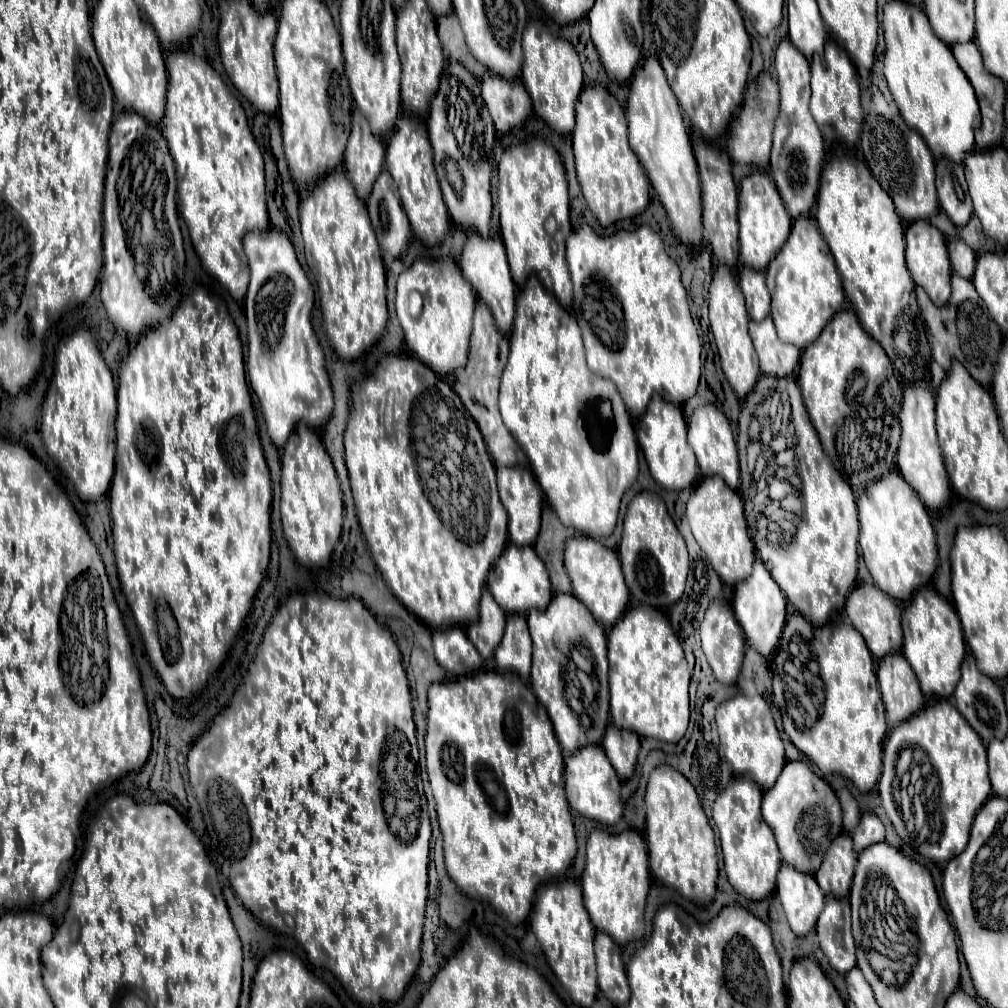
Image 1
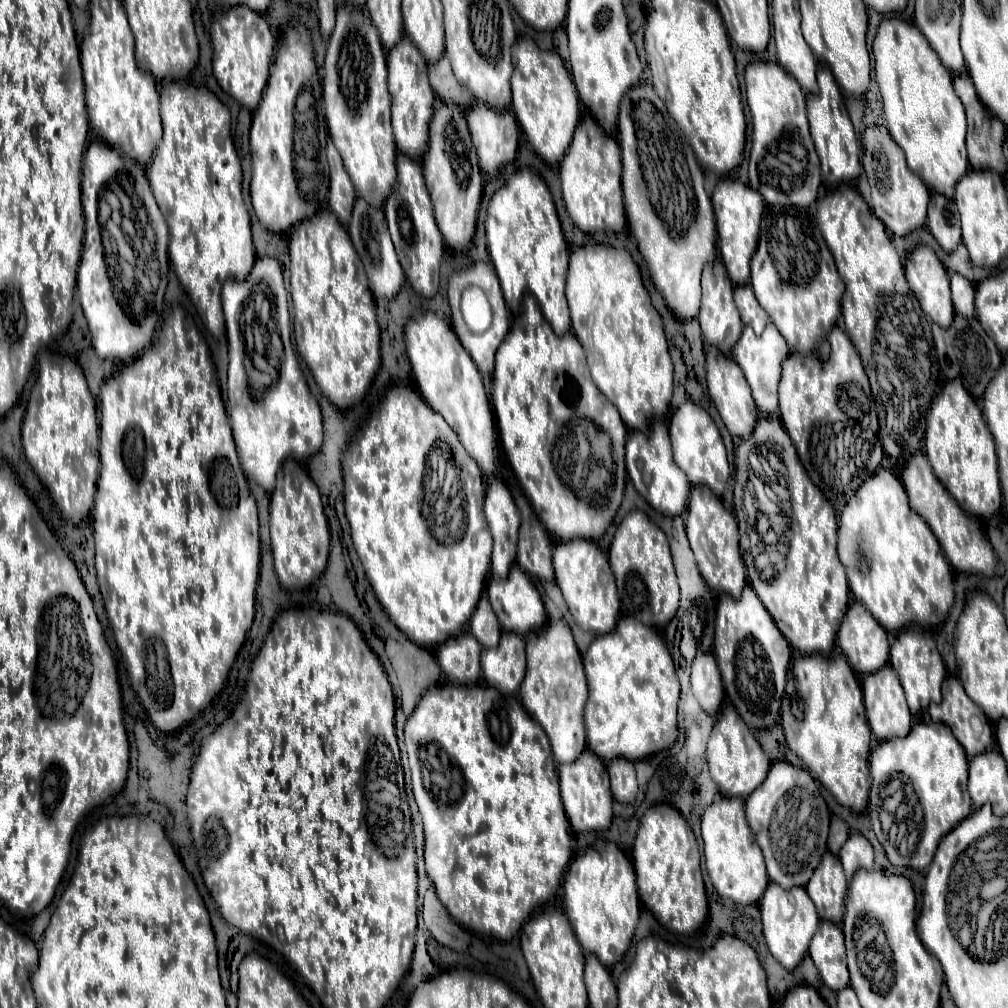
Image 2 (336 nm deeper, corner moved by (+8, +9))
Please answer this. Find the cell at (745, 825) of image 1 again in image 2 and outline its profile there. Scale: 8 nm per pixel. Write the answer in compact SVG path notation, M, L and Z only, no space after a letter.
M716 798L702 814L702 844L706 870L712 886L722 898L730 898L736 904L756 904L768 886L768 872L764 856L752 830L744 820L744 800L740 798Z

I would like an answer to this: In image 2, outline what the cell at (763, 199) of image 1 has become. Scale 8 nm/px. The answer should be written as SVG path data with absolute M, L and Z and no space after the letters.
M720 180L712 192L712 206L718 230L718 252L732 284L746 284L750 276L750 260L756 252L756 240L764 210L762 196L738 180Z

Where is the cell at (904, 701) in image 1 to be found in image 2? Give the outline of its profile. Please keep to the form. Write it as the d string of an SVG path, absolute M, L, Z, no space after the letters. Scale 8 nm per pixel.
M884 666L884 668L880 668L880 672L874 672L872 676L864 676L862 692L864 692L868 724L870 724L872 734L878 740L890 740L896 736L906 736L910 732L912 714L904 700L904 690L900 688L900 680L896 680L896 672L892 672L892 668Z

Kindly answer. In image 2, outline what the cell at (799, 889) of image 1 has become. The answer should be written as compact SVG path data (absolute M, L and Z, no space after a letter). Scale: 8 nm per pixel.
M770 882L762 896L760 912L762 912L762 934L768 944L770 954L788 972L794 972L796 966L806 956L808 944L820 924L820 918L816 916L816 908L814 908L812 900L808 900L808 894L804 892L804 888L780 888L778 884Z

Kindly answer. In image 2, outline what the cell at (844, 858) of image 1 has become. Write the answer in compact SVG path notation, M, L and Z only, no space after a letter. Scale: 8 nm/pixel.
M826 852L820 868L816 868L810 882L806 884L806 892L812 898L822 920L842 924L846 890L848 882L844 870L840 868L840 860Z

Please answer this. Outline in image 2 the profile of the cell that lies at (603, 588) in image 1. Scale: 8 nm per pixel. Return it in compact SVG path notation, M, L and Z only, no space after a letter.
M592 540L560 542L554 548L554 574L556 584L560 586L564 600L568 604L568 610L582 630L596 634L610 634L616 628L620 600L608 558L602 554L596 542Z

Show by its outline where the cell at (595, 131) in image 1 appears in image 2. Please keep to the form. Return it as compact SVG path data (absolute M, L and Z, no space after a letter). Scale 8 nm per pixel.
M586 116L570 144L559 168L562 196L572 222L586 234L594 232L622 232L626 226L624 198L620 192L620 148L618 142L600 132L592 116Z

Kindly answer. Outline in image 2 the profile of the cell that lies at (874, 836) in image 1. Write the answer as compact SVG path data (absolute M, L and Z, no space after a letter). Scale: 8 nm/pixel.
M850 834L850 838L846 840L846 844L842 846L838 856L840 856L840 862L842 862L842 868L844 868L848 882L852 880L856 870L860 870L860 868L872 870L874 868L872 846L862 834Z

